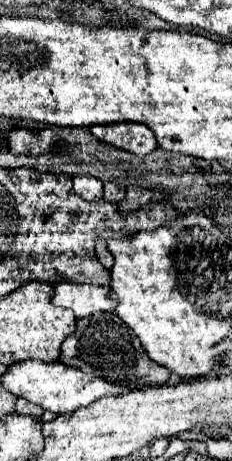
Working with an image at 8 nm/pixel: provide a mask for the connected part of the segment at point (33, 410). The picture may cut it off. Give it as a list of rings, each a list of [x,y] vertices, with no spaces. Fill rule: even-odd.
[[[18,400],[18,404],[16,404],[16,412],[20,412],[20,414],[28,414],[28,416],[34,416],[34,418],[42,418],[42,414],[44,414],[44,410],[40,410],[40,406],[30,404],[30,402],[24,402],[24,400]]]

